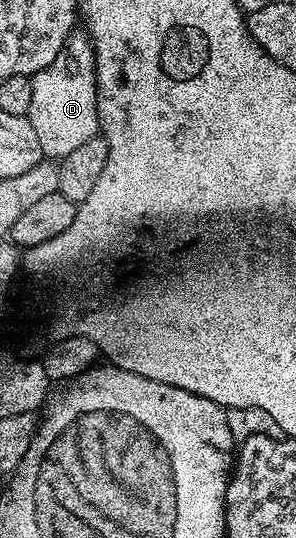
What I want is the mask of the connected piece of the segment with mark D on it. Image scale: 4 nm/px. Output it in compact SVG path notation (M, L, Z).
M74 30L67 42L63 42L63 50L59 50L55 62L31 79L33 89L28 118L46 157L64 158L71 150L83 146L83 142L99 135L96 56L93 42L84 31Z

